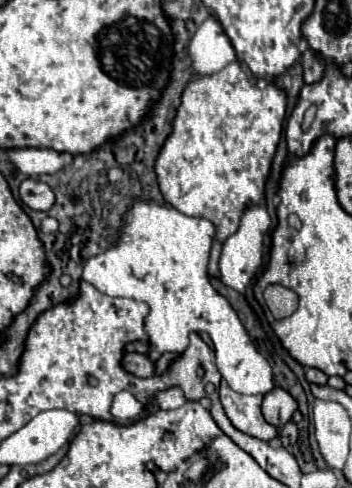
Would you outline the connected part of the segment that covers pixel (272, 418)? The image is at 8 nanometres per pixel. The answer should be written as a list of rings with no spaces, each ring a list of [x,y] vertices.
[[[281,387],[269,391],[263,399],[263,417],[267,423],[275,427],[283,427],[287,421],[291,421],[295,409],[297,409],[297,401]]]

